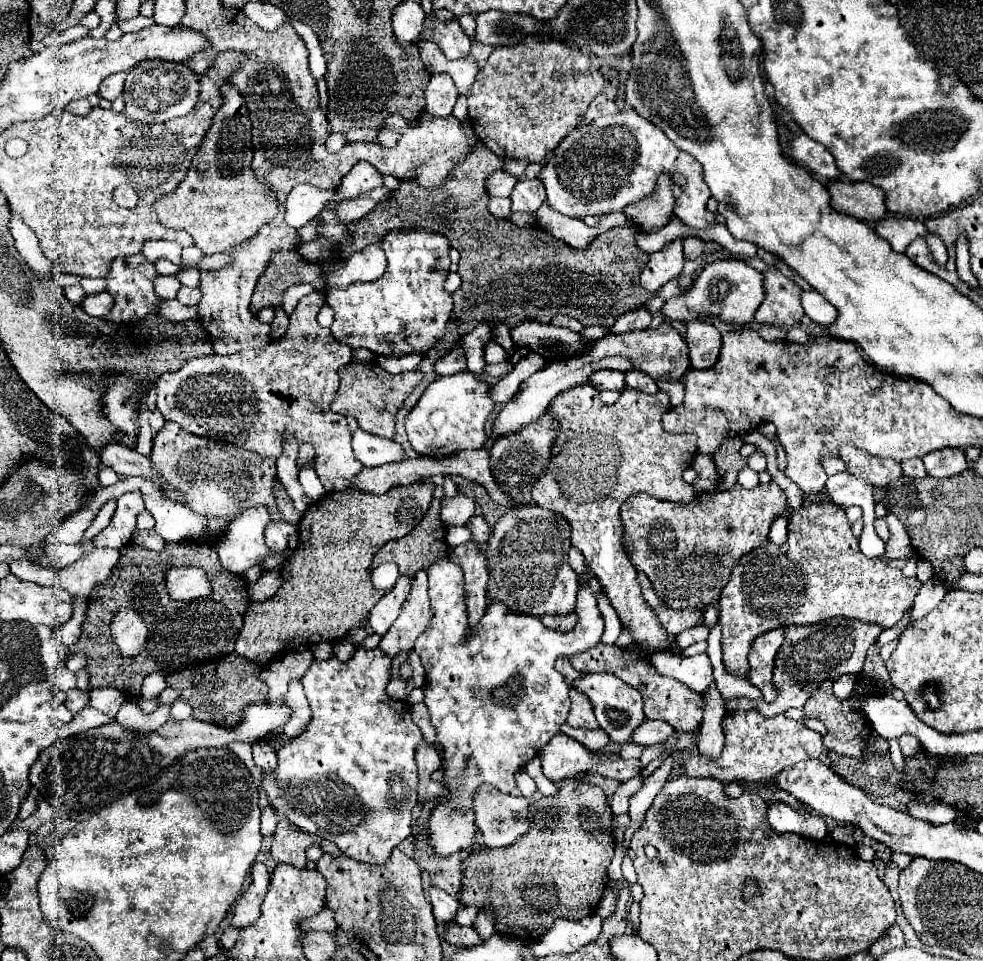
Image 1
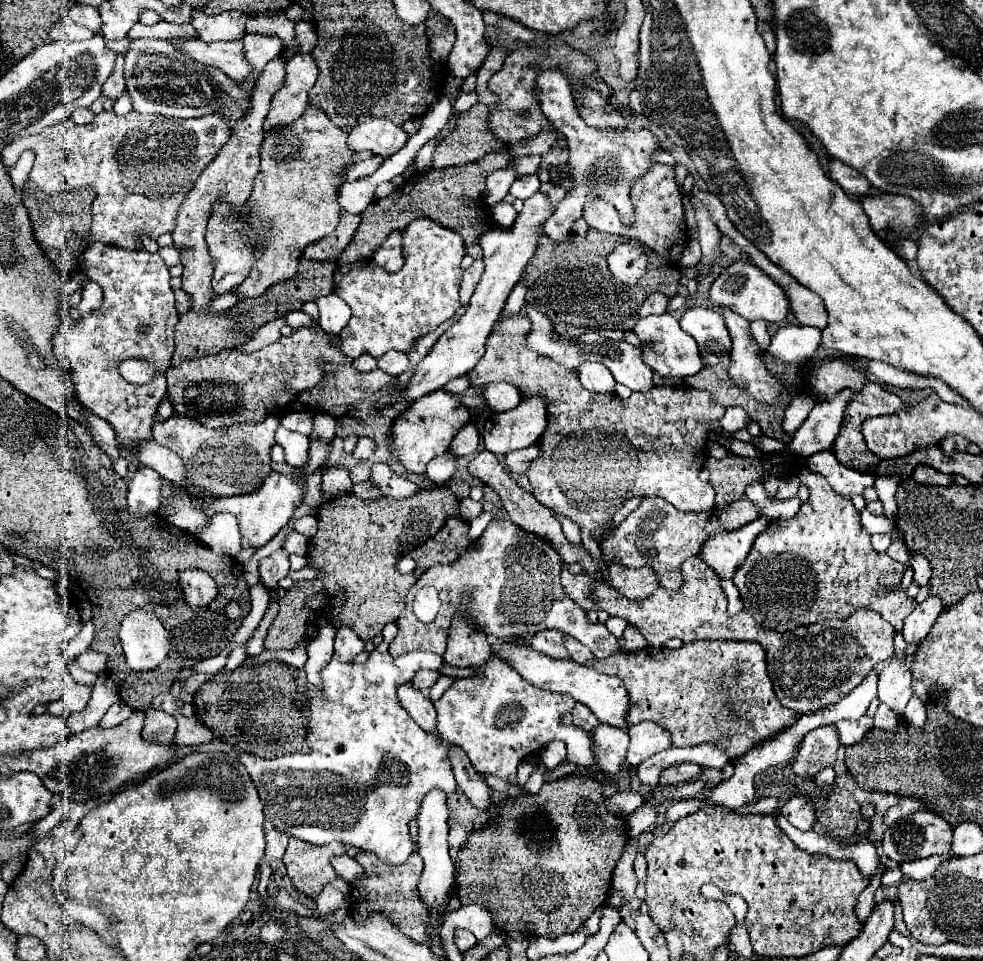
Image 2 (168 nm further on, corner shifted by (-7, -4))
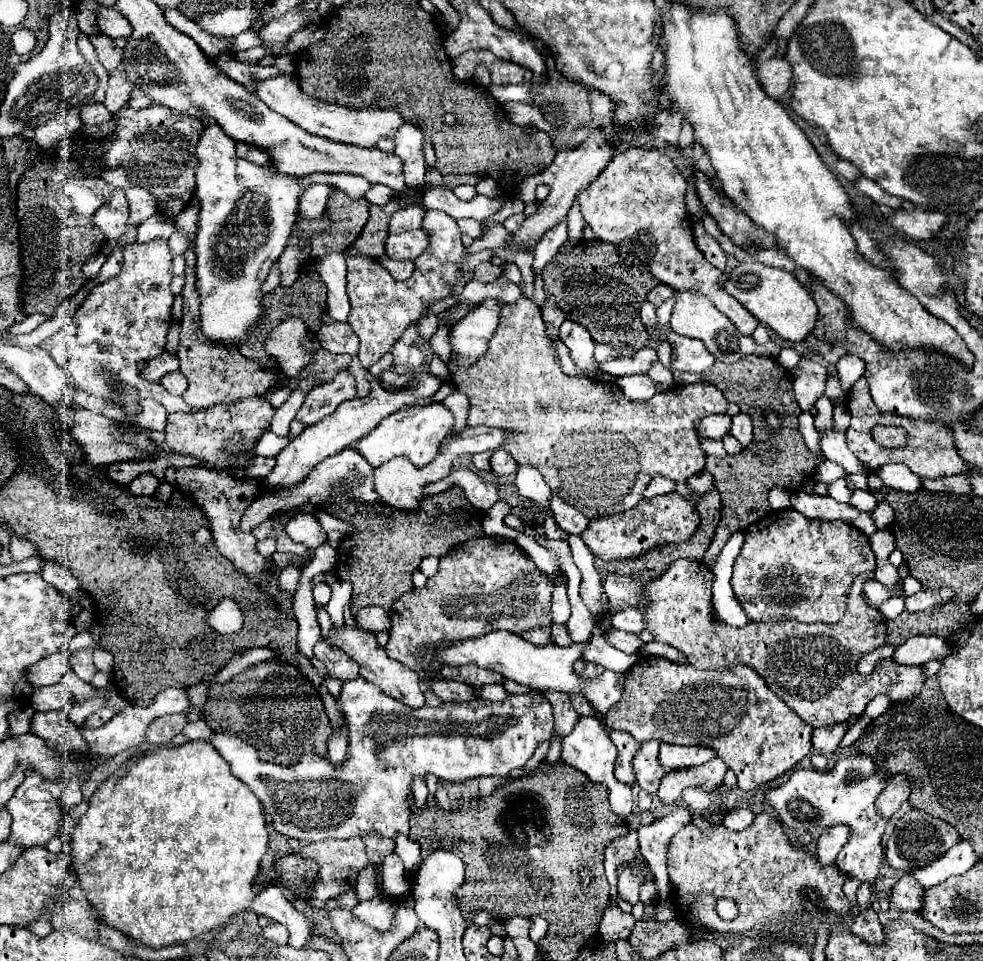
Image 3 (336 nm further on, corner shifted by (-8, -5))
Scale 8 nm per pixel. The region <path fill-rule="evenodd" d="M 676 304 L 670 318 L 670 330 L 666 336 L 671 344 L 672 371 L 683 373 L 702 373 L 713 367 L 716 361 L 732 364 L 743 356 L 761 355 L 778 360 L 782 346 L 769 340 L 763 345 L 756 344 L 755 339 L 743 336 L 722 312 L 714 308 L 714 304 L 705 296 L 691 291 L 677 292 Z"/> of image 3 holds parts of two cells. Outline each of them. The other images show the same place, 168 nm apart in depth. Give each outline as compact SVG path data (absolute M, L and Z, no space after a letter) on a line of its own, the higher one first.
M691 291L677 292L676 304L670 318L670 330L677 334L687 335L701 340L707 351L715 357L715 361L724 364L732 364L743 356L750 354L761 355L778 360L782 346L769 340L763 345L756 344L755 339L750 336L743 336L722 312L714 308L714 304L708 301L705 296L692 293Z
M669 331L666 338L673 350L670 368L672 371L702 373L712 368L716 362L715 357L699 339L673 331Z

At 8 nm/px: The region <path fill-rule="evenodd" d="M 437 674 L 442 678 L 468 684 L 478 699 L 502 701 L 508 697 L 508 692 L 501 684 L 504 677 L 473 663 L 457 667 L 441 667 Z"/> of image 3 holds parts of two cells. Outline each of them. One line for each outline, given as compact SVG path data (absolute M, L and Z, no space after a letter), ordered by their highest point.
M465 664L457 667L441 667L437 672L442 678L456 680L468 686L480 686L482 684L502 683L504 677L497 672L481 668L475 664Z
M501 683L472 686L472 690L478 699L502 701L508 697L508 692L505 691Z

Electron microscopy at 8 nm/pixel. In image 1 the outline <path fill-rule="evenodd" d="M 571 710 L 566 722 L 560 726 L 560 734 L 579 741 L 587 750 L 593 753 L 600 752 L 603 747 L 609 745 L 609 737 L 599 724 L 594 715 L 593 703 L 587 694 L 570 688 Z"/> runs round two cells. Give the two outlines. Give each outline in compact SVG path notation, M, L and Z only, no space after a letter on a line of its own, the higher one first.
M570 688L571 710L567 718L567 723L575 728L594 730L599 728L599 724L594 715L593 703L587 694Z
M563 722L560 726L560 734L565 734L566 737L571 737L575 741L579 741L587 750L593 753L600 752L603 747L609 745L609 737L603 729L597 728L594 730L575 728L567 722Z

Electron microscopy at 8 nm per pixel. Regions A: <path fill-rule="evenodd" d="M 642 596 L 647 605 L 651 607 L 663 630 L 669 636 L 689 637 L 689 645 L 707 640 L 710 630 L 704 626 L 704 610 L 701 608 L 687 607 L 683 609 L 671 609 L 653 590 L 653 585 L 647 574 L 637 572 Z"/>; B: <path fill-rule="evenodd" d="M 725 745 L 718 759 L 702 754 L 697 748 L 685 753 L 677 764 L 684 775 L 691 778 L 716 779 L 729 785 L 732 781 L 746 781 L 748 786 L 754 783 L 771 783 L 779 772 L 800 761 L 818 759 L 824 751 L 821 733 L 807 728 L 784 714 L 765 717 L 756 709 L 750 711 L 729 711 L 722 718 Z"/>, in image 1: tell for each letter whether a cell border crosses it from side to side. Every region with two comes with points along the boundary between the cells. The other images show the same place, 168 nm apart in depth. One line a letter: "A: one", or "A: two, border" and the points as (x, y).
A: two, border (702, 625), (691, 626), (675, 635)
B: one

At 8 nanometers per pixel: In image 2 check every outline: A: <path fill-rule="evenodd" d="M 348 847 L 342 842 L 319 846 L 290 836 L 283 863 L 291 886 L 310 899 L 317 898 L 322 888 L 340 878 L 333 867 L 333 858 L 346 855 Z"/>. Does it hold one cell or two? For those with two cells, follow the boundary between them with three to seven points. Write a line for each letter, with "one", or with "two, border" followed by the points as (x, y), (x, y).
A: one

